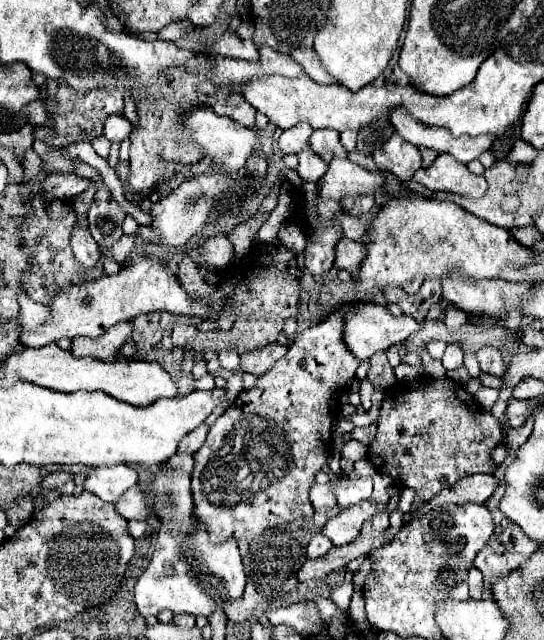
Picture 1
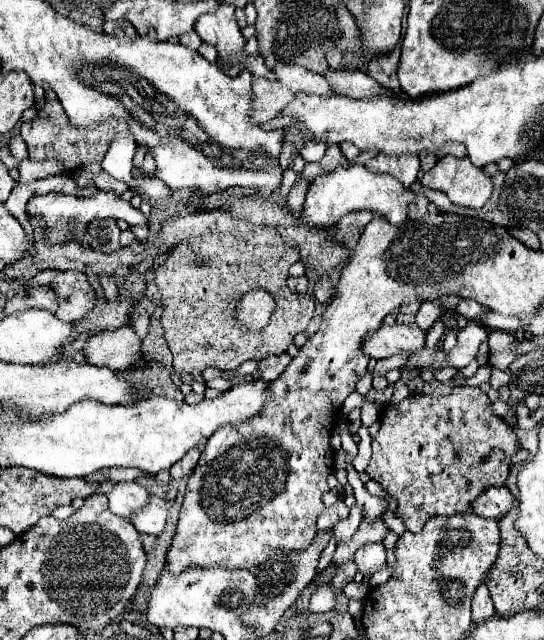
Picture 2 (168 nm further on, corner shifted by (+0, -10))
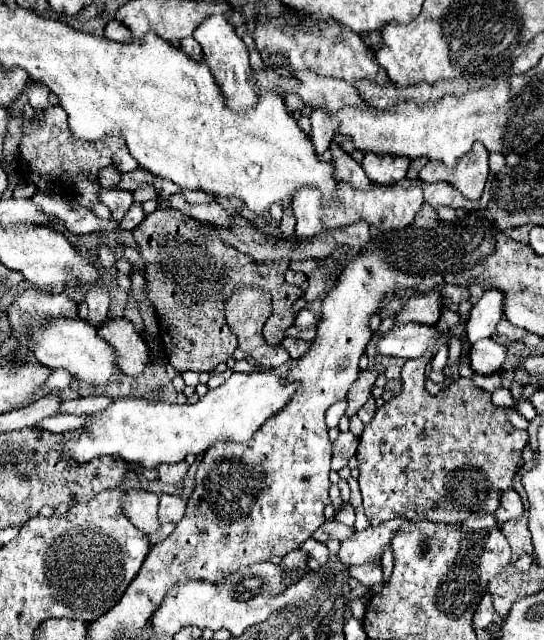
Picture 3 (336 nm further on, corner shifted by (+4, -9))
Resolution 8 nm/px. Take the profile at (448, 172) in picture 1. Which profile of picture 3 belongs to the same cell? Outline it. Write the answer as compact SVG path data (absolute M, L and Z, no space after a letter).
M474 143L474 147L454 167L428 161L420 171L420 181L450 183L466 199L474 199L474 201L482 197L486 177L488 177L488 151L480 143Z

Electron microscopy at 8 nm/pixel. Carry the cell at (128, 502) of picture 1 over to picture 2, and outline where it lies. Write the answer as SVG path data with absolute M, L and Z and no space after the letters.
M152 496L152 502L144 510L140 510L140 514L134 514L130 520L134 522L134 526L140 534L158 536L166 526L166 516L168 516L166 500Z

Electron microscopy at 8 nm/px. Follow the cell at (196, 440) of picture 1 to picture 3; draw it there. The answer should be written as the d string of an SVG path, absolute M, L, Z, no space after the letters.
M180 461L176 465L162 465L158 469L160 481L164 481L164 483L180 483L182 477L186 475L186 471L188 471L188 463L186 461Z

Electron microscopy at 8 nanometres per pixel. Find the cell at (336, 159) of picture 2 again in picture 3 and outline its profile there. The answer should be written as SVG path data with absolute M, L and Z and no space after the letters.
M332 143L330 149L332 149L332 165L334 165L334 177L336 177L336 181L348 181L356 189L366 189L366 187L372 185L372 181L366 177L366 173L360 167L360 163L356 163L336 143Z

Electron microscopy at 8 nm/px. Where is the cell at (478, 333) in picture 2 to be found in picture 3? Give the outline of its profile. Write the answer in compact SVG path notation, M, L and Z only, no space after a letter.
M488 289L482 299L470 311L470 319L466 323L466 345L474 345L478 339L492 337L498 321L502 319L502 301L504 295L496 289Z

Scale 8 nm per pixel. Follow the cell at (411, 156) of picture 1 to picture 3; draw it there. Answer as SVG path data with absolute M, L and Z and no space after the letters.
M366 153L362 167L364 167L364 171L372 183L394 185L406 177L406 171L410 167L410 159Z

